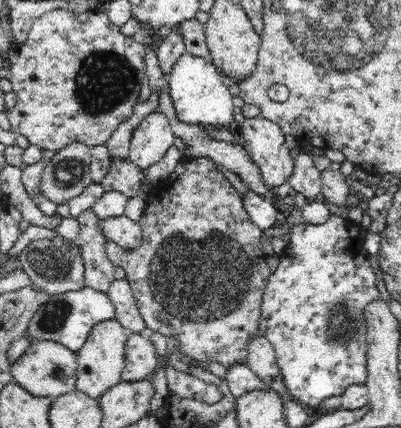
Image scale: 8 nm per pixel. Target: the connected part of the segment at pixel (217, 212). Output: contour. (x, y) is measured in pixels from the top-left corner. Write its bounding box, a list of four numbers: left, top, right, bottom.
[106,156,268,370]

